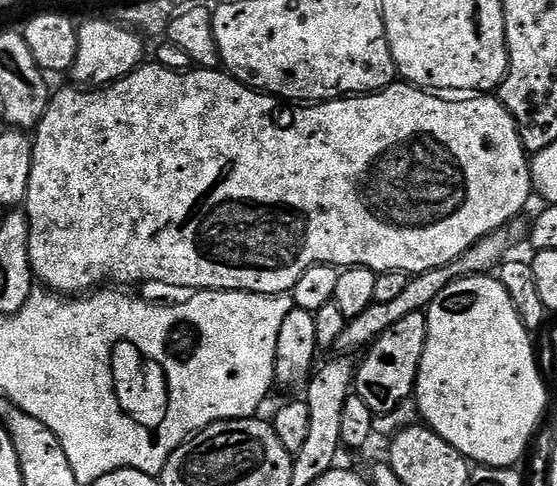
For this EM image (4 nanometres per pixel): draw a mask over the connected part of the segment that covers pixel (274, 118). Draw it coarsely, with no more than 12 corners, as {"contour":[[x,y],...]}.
{"contour":[[51,93],[35,279],[285,294],[532,199],[494,96]]}

